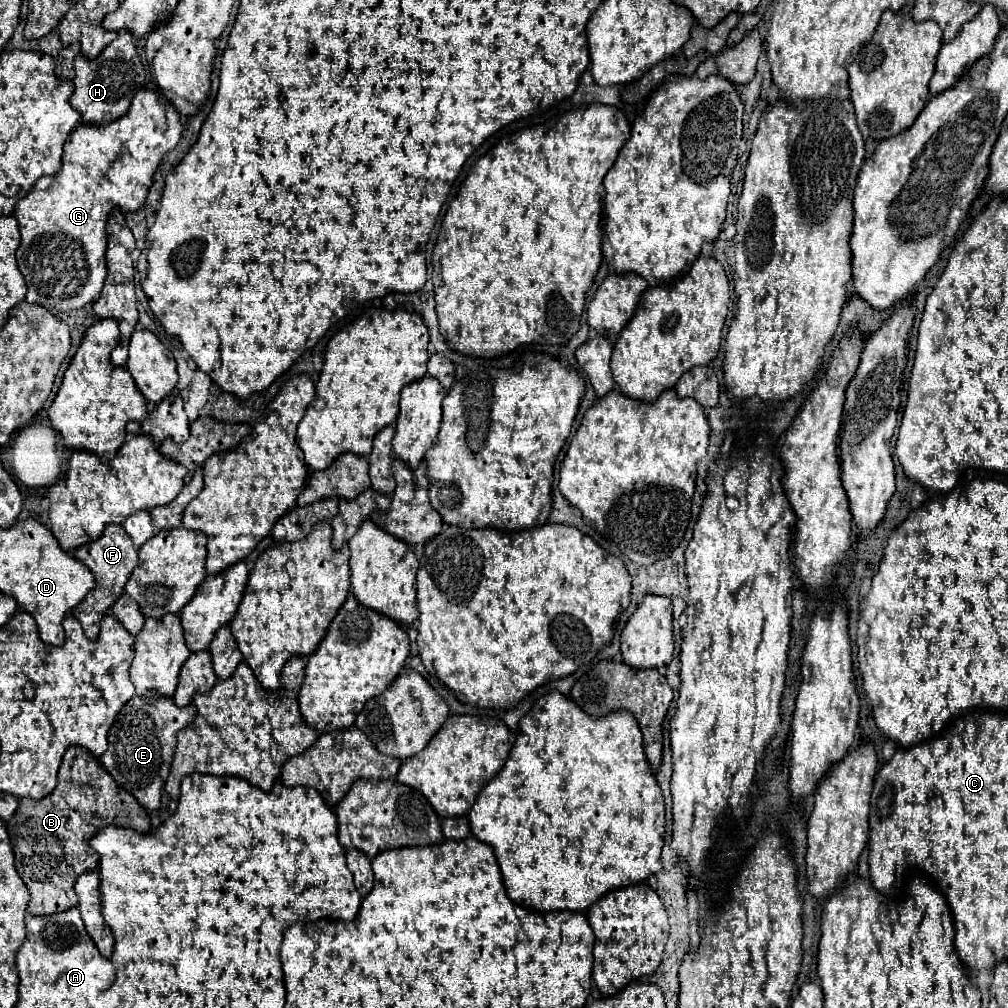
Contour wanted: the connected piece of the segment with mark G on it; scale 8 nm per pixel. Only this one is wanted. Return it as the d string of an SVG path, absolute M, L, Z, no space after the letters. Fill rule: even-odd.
M138 91L128 107L128 111L114 119L112 123L106 123L106 125L78 125L74 129L74 133L70 135L70 139L64 143L64 157L62 157L62 167L58 173L54 173L52 177L42 177L36 181L36 185L28 191L26 197L22 197L16 207L14 207L14 217L18 219L18 227L20 227L20 235L22 235L22 241L20 241L20 247L16 251L16 261L18 261L18 267L26 279L26 285L28 285L28 293L26 293L26 301L28 303L38 303L42 307L46 307L48 311L52 313L58 313L58 311L70 311L70 309L80 309L84 307L86 303L94 303L94 299L98 299L100 291L102 291L102 283L106 279L106 257L104 257L104 251L106 251L106 235L104 235L104 225L106 225L106 217L110 213L112 207L120 207L122 211L136 211L144 205L144 199L148 195L148 189L152 187L152 177L154 177L154 171L158 167L158 163L162 161L162 157L176 147L176 143L180 141L182 137L182 123L180 123L180 115L178 111L174 109L174 105L166 103L164 97L158 93L158 91Z

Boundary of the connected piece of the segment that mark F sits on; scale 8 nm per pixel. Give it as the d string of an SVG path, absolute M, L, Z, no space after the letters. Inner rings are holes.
M106 525L104 533L96 541L90 541L90 543L78 547L74 551L74 557L78 561L82 561L94 573L96 587L82 599L80 605L74 607L72 615L80 621L86 637L88 639L96 639L102 617L110 611L110 607L114 605L114 601L118 599L118 595L124 593L124 585L126 585L132 569L138 563L138 553L136 553L136 547L134 547L132 539L130 539L130 535L126 535L126 531L124 531L122 525Z

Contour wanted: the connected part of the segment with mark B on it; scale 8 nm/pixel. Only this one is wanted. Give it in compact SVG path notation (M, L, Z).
M68 747L54 791L40 801L20 799L16 815L6 821L16 855L16 869L30 891L30 915L52 915L78 905L74 893L76 877L98 865L98 853L88 845L88 839L106 825L122 825L148 833L150 817L134 795L114 783L90 751L84 747Z

